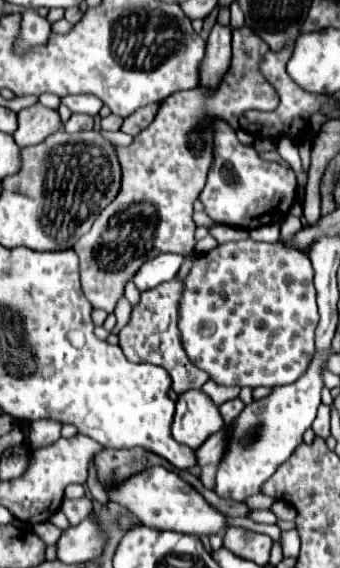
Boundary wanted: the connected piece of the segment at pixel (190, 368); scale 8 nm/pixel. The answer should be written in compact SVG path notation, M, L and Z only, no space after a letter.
M171 280L163 282L161 286L155 286L153 290L145 290L141 294L141 302L133 308L129 324L119 332L119 346L129 362L149 362L155 366L161 366L171 376L171 388L177 394L183 394L187 390L199 390L209 376L203 370L197 370L189 358L185 356L181 336L177 330L177 304L181 298L183 282Z

